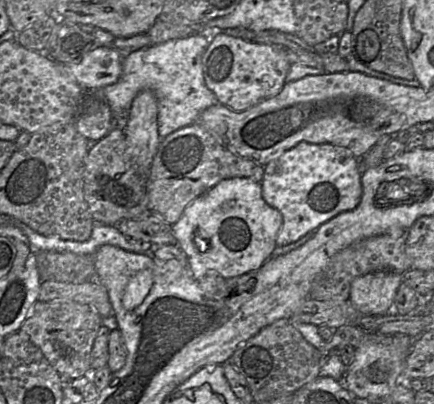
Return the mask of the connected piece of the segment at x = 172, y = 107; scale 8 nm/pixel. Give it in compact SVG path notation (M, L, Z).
M200 32L124 54L119 80L101 89L112 115L127 115L136 95L145 89L154 92L158 104L158 133L161 139L197 122L200 114L218 102L203 77L202 56L209 46L212 32Z

